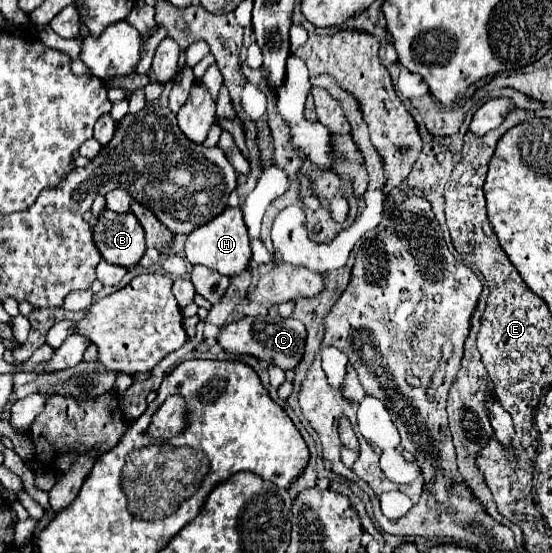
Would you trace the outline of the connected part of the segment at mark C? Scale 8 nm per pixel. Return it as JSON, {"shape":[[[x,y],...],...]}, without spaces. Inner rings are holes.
{"shape":[[[243,317],[239,321],[233,321],[225,327],[221,327],[219,337],[217,337],[219,345],[225,351],[253,355],[259,361],[281,367],[283,371],[295,369],[301,363],[303,351],[305,351],[305,339],[307,339],[305,325],[293,317],[285,317],[285,319],[271,317],[271,323],[269,323],[269,317]]]}

